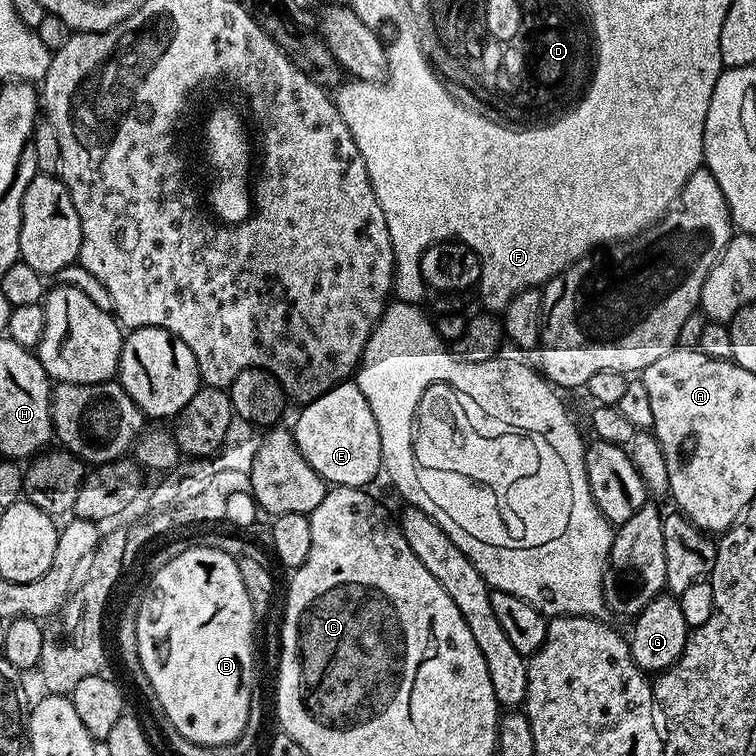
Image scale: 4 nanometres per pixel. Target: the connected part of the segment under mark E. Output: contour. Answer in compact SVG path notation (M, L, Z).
M349 378L342 381L341 384L335 384L326 394L322 394L314 402L303 405L299 411L300 417L297 418L296 425L291 425L290 431L292 436L296 439L298 450L304 455L306 462L310 462L310 466L322 477L325 485L335 486L337 488L367 489L369 487L368 483L370 483L376 475L381 475L384 459L382 458L382 438L378 434L378 422L374 418L374 410L370 410L370 402L366 402L366 394L362 394L360 385L356 383L355 379Z

